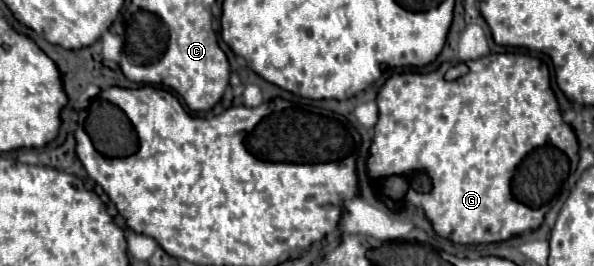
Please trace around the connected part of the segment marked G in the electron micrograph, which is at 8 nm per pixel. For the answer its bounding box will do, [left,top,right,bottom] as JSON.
[366,53,578,245]

